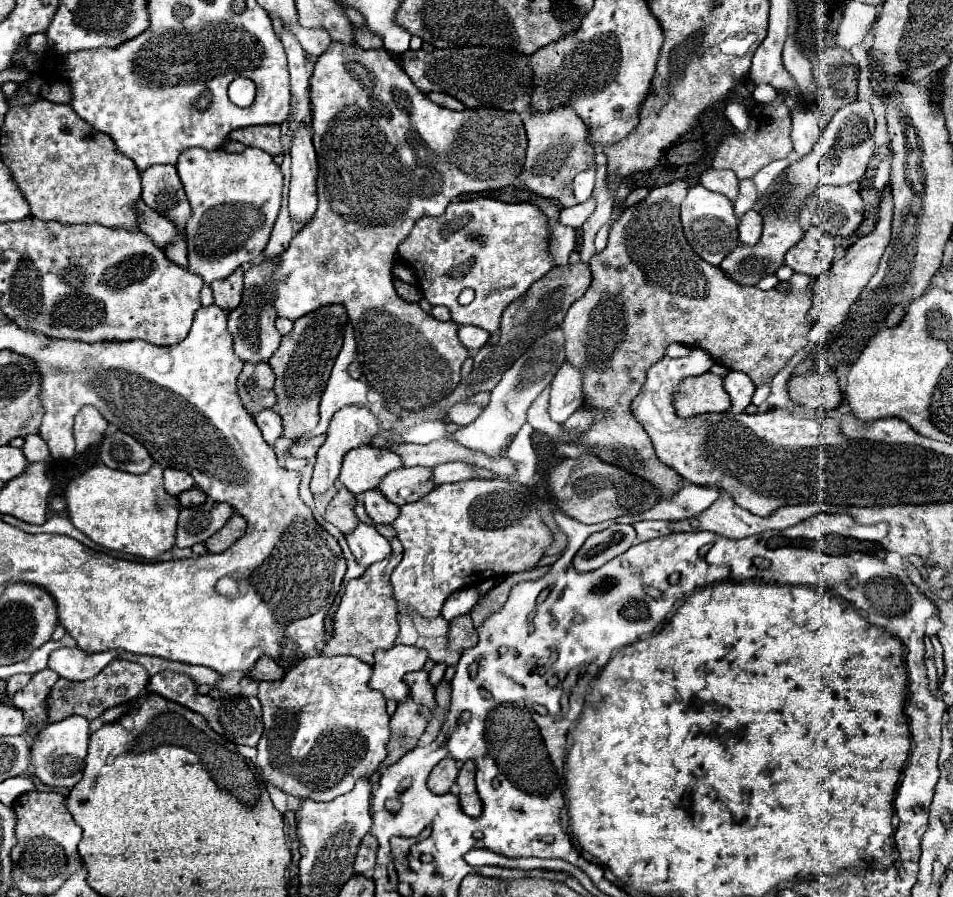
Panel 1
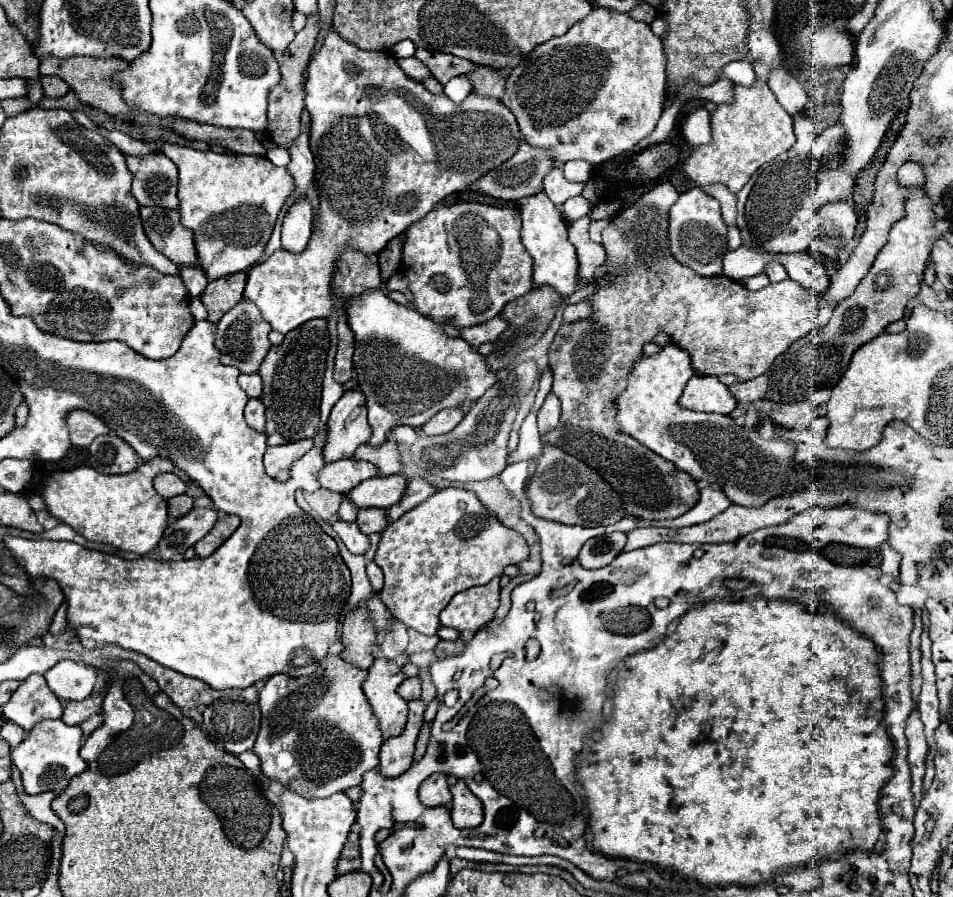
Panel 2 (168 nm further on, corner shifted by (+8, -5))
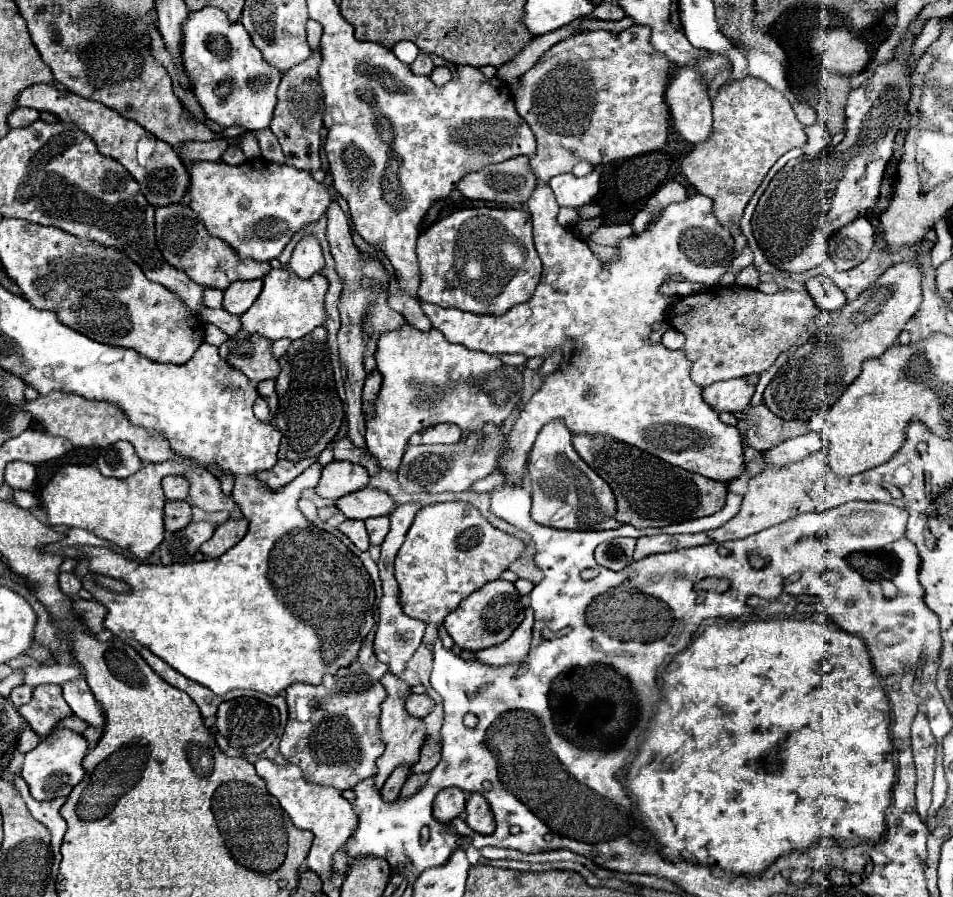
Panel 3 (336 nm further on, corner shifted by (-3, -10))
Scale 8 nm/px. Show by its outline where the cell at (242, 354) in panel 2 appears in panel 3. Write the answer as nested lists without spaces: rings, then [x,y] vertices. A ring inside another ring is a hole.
[[[240,328],[228,344],[230,354],[226,356],[226,362],[242,370],[254,384],[280,374],[280,364],[272,354],[272,340]]]

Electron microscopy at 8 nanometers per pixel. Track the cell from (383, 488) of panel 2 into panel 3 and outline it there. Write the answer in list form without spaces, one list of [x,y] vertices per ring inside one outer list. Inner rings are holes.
[[[366,486],[354,494],[346,494],[340,500],[336,500],[336,506],[346,518],[366,520],[374,516],[388,516],[398,504],[388,492]]]

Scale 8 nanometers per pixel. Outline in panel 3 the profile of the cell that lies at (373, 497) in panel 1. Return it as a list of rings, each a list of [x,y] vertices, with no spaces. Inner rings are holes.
[[[388,516],[368,518],[366,530],[368,530],[368,536],[370,536],[370,544],[382,544],[382,540],[386,538],[386,534],[390,530],[390,518]]]

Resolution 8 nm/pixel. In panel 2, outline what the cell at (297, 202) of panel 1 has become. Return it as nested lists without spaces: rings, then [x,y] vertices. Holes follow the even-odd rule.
[[[301,197],[291,209],[287,211],[283,219],[283,231],[281,231],[281,247],[289,253],[301,253],[305,251],[309,237],[313,231],[313,211],[307,197]]]

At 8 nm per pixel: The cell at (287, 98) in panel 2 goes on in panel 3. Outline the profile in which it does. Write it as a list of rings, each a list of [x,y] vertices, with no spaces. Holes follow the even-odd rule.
[[[312,52],[308,60],[290,68],[278,86],[278,104],[274,110],[274,118],[270,130],[276,134],[282,152],[286,156],[286,164],[298,170],[318,170],[320,168],[320,128],[322,128],[322,110],[324,110],[324,92],[320,88],[318,68],[322,64],[320,52]]]

